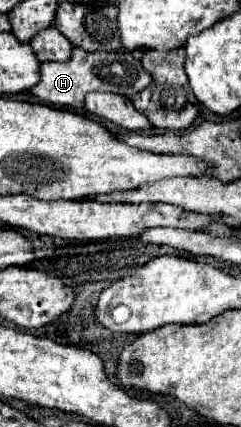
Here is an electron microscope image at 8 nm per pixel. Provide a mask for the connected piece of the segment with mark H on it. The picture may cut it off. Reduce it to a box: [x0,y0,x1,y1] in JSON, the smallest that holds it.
[29,47,151,109]

